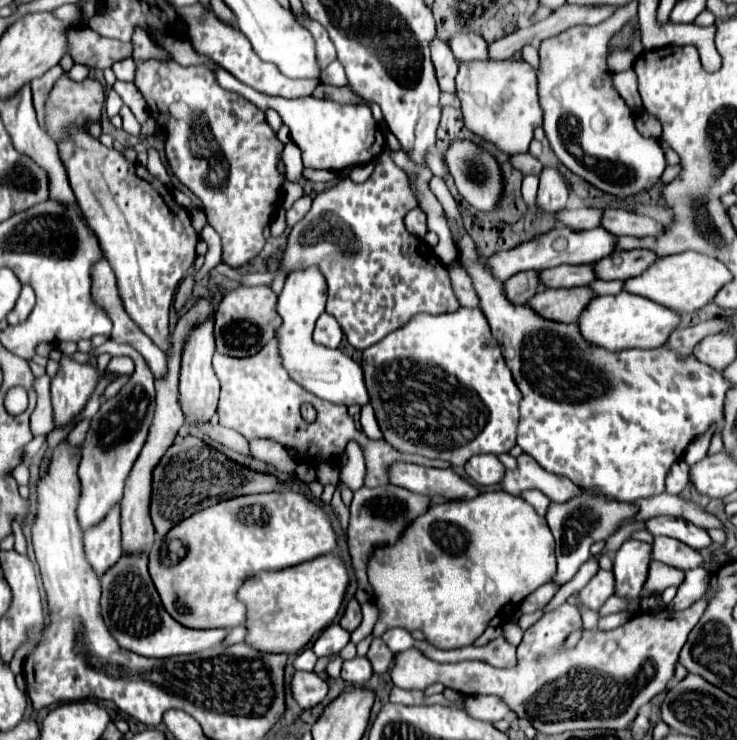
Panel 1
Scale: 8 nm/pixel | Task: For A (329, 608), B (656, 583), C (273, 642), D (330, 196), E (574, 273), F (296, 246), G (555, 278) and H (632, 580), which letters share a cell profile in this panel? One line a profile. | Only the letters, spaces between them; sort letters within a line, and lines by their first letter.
A C
B
D F
E G
H

